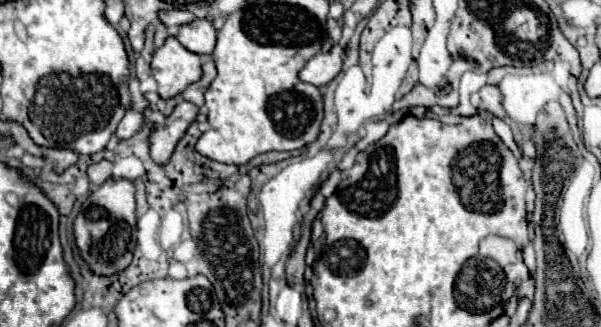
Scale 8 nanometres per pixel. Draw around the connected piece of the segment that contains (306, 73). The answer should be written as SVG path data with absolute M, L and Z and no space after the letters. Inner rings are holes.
M336 44L330 52L320 52L316 54L302 70L300 70L300 80L314 84L314 86L324 86L330 80L334 80L338 76L338 72L342 70L342 56L344 50Z

